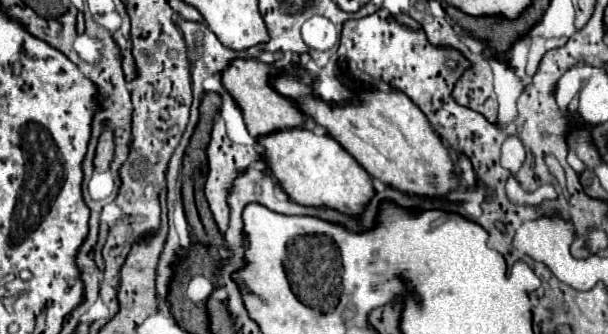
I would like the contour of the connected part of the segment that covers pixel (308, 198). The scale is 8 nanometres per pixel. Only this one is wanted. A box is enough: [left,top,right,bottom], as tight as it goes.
[258,128,376,216]

